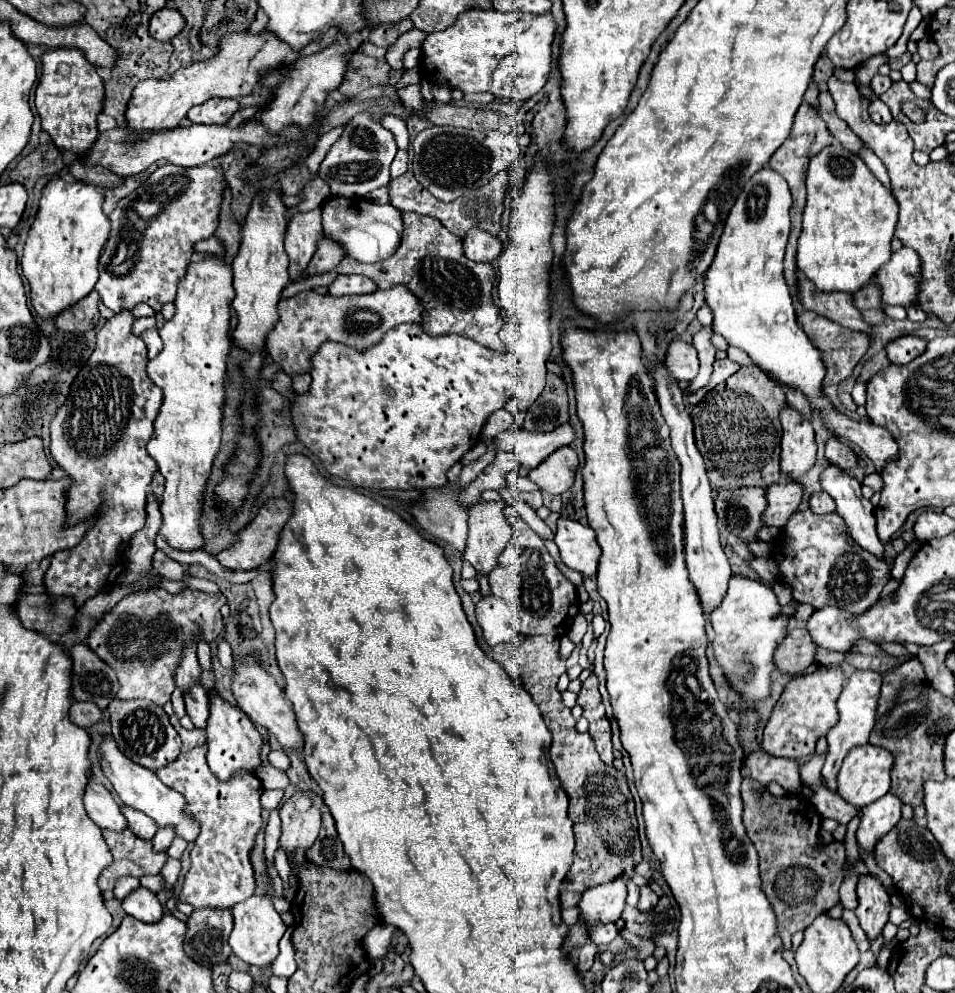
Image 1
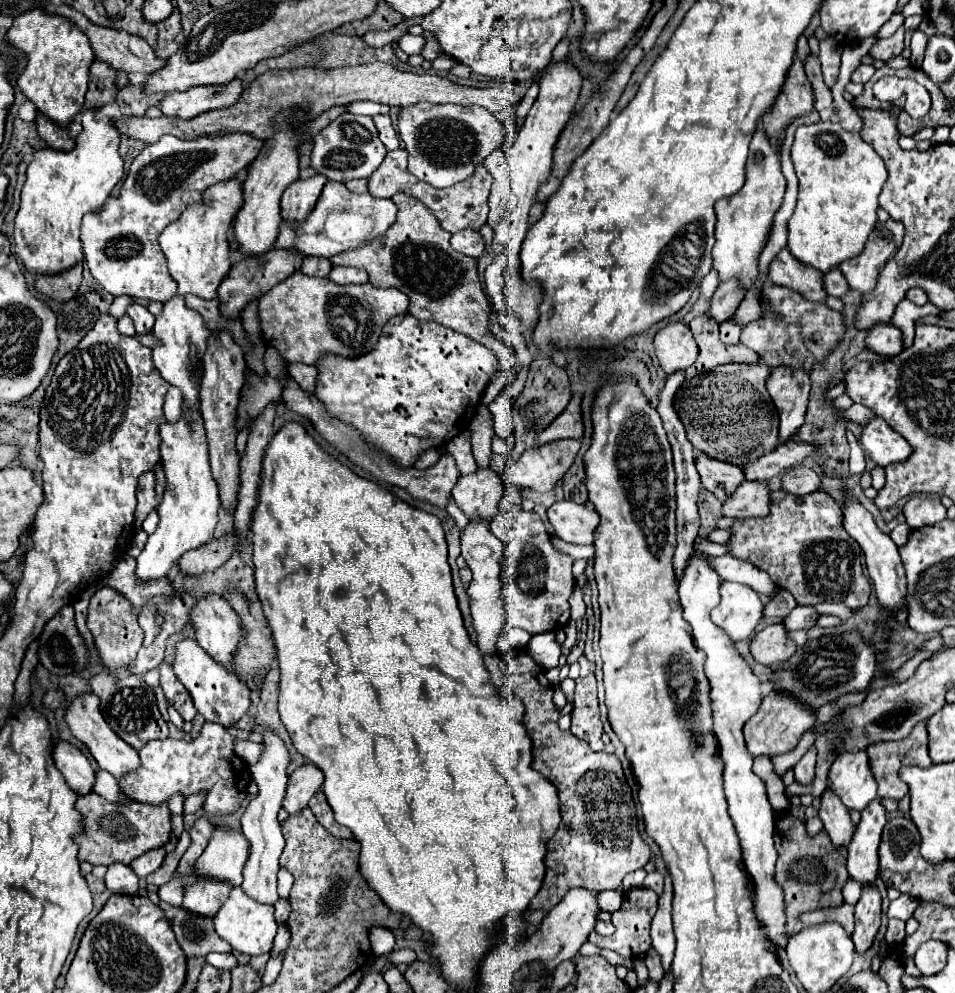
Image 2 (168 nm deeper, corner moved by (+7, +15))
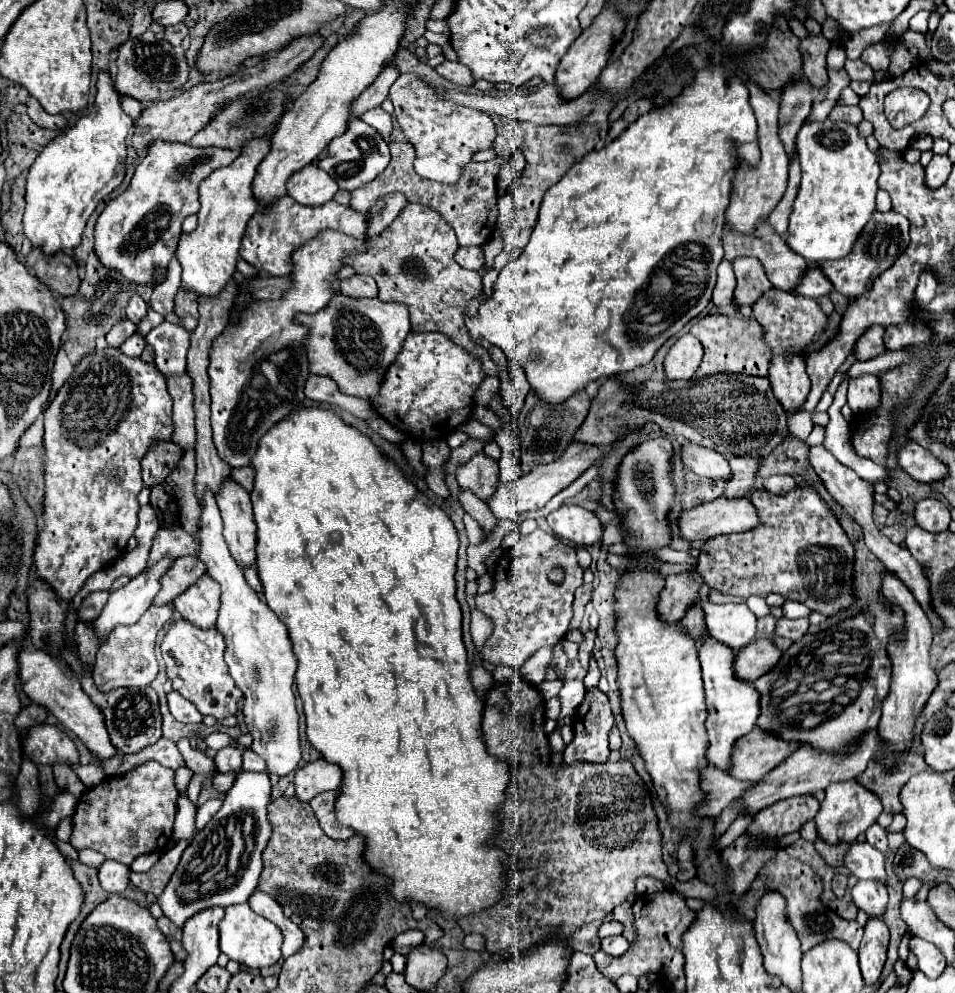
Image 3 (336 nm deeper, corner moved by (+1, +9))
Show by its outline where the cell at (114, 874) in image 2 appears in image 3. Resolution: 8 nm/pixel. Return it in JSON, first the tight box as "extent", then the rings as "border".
{"extent":[98,860,130,894],"border":[[[106,860],[98,870],[98,878],[106,892],[122,894],[130,884],[130,866],[114,860]]]}

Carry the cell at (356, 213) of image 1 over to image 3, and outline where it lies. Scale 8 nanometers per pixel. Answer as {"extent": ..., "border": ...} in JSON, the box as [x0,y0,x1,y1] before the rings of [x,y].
{"extent":[240,196,370,276],"border":[[[282,196],[270,210],[258,210],[248,228],[244,232],[244,240],[240,246],[240,258],[252,264],[256,270],[262,270],[272,276],[290,276],[294,262],[294,250],[302,248],[306,242],[318,238],[324,230],[334,230],[352,238],[366,238],[370,222],[370,212],[356,212],[350,206],[342,206],[336,200],[330,200],[322,206],[302,206],[294,202],[290,196]]]}

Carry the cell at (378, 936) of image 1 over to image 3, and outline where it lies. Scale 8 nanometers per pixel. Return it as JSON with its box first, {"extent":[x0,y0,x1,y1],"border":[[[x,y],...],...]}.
{"extent":[392,930,424,948],"border":[[[408,930],[408,932],[404,932],[404,934],[398,934],[394,940],[392,940],[392,948],[398,948],[398,946],[410,946],[410,948],[414,948],[414,946],[420,946],[422,944],[422,940],[424,940],[424,934],[422,932],[418,932],[418,930]]]}

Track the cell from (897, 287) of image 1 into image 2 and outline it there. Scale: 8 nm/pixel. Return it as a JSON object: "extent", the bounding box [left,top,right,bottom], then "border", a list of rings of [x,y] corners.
{"extent":[838,218,902,294],"border":[[[888,218],[886,222],[878,222],[870,232],[860,256],[838,264],[838,270],[844,274],[848,286],[860,294],[870,292],[876,286],[876,276],[880,268],[884,268],[884,264],[898,252],[902,240],[902,222],[896,222],[892,218]]]}

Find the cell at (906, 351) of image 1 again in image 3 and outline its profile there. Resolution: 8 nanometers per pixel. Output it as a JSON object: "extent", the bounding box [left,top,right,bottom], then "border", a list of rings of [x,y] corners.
{"extent":[854,326,888,360],"border":[[[870,326],[866,334],[856,342],[854,346],[854,356],[860,360],[870,360],[880,354],[884,354],[888,348],[884,344],[884,328],[882,326]]]}

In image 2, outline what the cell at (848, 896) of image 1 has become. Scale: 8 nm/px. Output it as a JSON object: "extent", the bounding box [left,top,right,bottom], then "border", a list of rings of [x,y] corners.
{"extent":[842,880,862,906],"border":[[[848,880],[848,882],[844,884],[844,888],[842,888],[844,902],[848,902],[848,904],[852,904],[852,906],[854,906],[854,904],[860,900],[860,892],[862,892],[862,888],[860,888],[856,882]]]}

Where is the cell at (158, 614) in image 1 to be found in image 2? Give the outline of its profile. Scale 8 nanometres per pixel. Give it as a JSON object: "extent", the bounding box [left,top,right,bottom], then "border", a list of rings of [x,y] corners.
{"extent":[88,586,144,672],"border":[[[108,586],[98,588],[96,594],[90,598],[88,628],[96,640],[96,646],[98,646],[104,666],[110,668],[112,672],[122,668],[128,660],[132,660],[132,656],[136,656],[136,652],[144,640],[144,632],[138,626],[138,620],[132,620],[132,604]]]}

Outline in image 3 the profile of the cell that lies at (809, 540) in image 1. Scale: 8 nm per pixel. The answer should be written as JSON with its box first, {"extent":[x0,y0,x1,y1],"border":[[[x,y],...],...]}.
{"extent":[696,486,858,616],"border":[[[812,486],[784,496],[754,490],[750,500],[758,508],[760,526],[740,534],[714,536],[700,548],[696,568],[710,588],[740,598],[766,598],[770,592],[778,592],[786,600],[798,600],[824,616],[848,610],[858,602],[852,590],[856,548]]]}

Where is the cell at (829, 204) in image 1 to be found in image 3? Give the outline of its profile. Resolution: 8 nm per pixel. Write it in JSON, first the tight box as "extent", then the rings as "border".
{"extent":[788,122,880,266],"border":[[[812,122],[798,132],[798,158],[802,182],[790,214],[788,246],[808,264],[820,266],[826,260],[838,260],[850,254],[862,226],[870,222],[876,210],[876,192],[880,166],[866,138],[848,122]]]}

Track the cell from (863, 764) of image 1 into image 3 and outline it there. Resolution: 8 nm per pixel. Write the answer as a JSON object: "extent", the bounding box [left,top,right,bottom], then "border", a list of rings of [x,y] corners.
{"extent":[814,778,882,844],"border":[[[852,778],[846,782],[834,782],[826,788],[826,798],[822,800],[814,822],[816,822],[818,834],[826,842],[830,842],[830,844],[836,844],[838,840],[852,842],[858,834],[866,832],[866,828],[878,820],[880,812],[882,812],[882,802],[878,802],[878,796],[874,796],[874,794],[870,794],[870,790],[858,786],[858,780]]]}

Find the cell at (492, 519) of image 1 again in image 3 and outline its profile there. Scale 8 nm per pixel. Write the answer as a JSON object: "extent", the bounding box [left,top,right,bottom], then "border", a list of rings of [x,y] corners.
{"extent":[456,452,498,502],"border":[[[482,452],[472,456],[470,462],[466,462],[464,466],[458,468],[456,472],[458,484],[464,490],[470,490],[474,496],[478,496],[480,500],[486,502],[486,498],[490,498],[490,494],[494,494],[494,490],[498,488],[498,462],[492,458],[486,458]]]}

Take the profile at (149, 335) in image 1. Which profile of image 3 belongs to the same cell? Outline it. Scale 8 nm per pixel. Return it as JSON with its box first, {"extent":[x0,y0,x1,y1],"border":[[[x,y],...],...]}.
{"extent":[126,296,148,324],"border":[[[132,296],[130,298],[130,304],[126,308],[126,316],[134,322],[134,324],[140,324],[140,320],[146,318],[146,312],[148,312],[148,304],[140,298],[140,296]]]}

